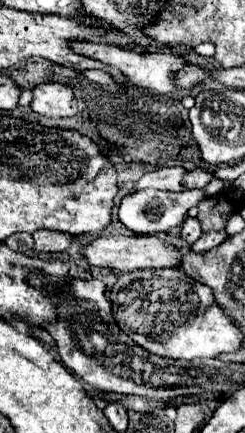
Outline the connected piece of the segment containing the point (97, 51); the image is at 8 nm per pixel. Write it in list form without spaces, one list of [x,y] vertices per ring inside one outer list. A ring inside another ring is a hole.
[[[75,42],[75,46],[71,46],[71,50],[75,50],[77,54],[95,58],[103,64],[111,64],[115,68],[119,68],[125,76],[127,76],[127,84],[133,86],[145,86],[145,88],[157,88],[159,92],[173,92],[175,84],[171,82],[171,74],[175,74],[175,70],[183,64],[181,56],[173,56],[173,54],[157,54],[157,52],[149,52],[149,54],[135,54],[129,50],[119,50],[117,46],[105,46],[105,44],[85,44],[85,42]]]

